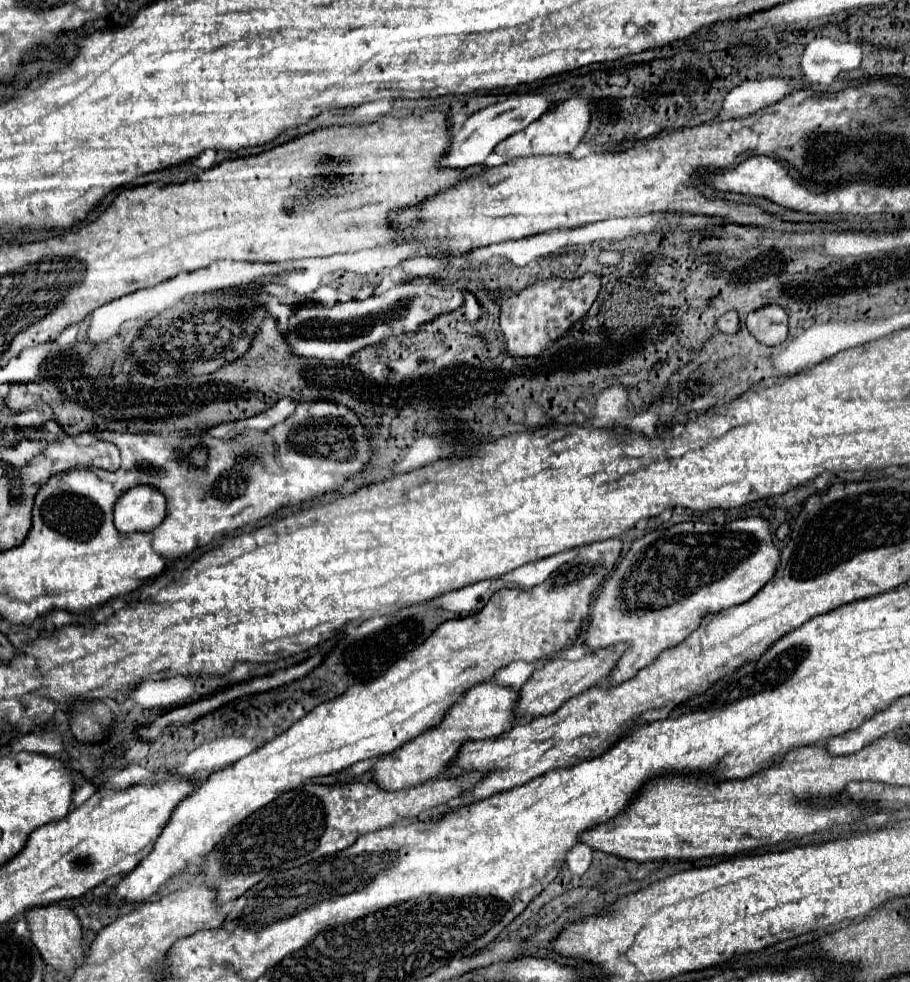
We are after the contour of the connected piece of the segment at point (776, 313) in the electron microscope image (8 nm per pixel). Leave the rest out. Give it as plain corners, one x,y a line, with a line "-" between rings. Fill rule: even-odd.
770,304
750,312
746,318
746,326
748,326
748,332
754,338
758,338
762,344
776,346
786,340
788,316
780,306

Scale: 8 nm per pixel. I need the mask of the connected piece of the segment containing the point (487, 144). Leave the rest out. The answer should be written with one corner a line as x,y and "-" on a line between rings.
524,94
524,96
512,96
504,102
496,102
476,114
472,114
462,128
452,136
446,156
438,162
438,168
458,168
458,170
470,170
470,168
482,168
486,166
486,158
496,148
498,142
506,140
506,136
512,136
520,130
524,130
532,120
538,120
548,110
548,96
546,94

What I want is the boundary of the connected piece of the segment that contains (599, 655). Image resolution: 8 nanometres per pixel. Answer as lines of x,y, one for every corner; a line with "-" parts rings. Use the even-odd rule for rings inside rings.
616,644
616,648
602,648
600,652
584,654
576,662
562,660
562,658
548,660
542,668
534,670
534,676
520,690
520,702
516,706
516,716
518,718
526,718
526,716
536,718
536,716
552,714
572,696
576,696
576,694
596,686
604,678
608,678
608,672
616,666
616,660
620,660
620,652
624,652
624,644

